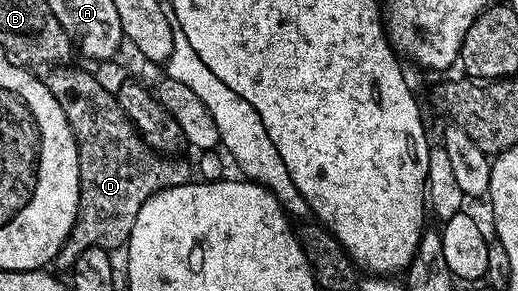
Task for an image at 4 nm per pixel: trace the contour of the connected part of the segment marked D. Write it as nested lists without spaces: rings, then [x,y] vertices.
[[[53,66],[43,76],[47,90],[51,90],[71,126],[79,158],[77,221],[55,261],[56,267],[65,270],[72,269],[75,258],[88,248],[114,250],[120,244],[128,245],[143,202],[157,192],[190,183],[195,176],[187,161],[153,152],[127,114],[123,114],[116,95],[110,89],[108,92],[91,73],[73,67]]]

